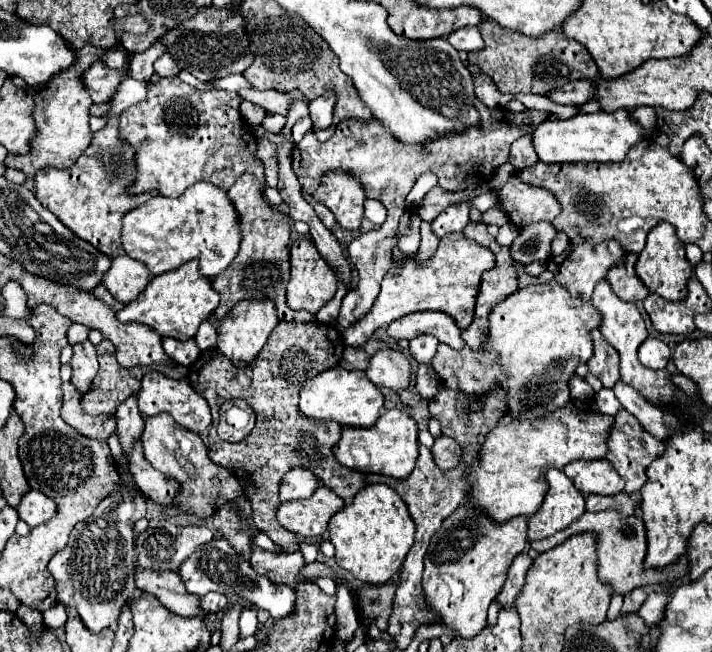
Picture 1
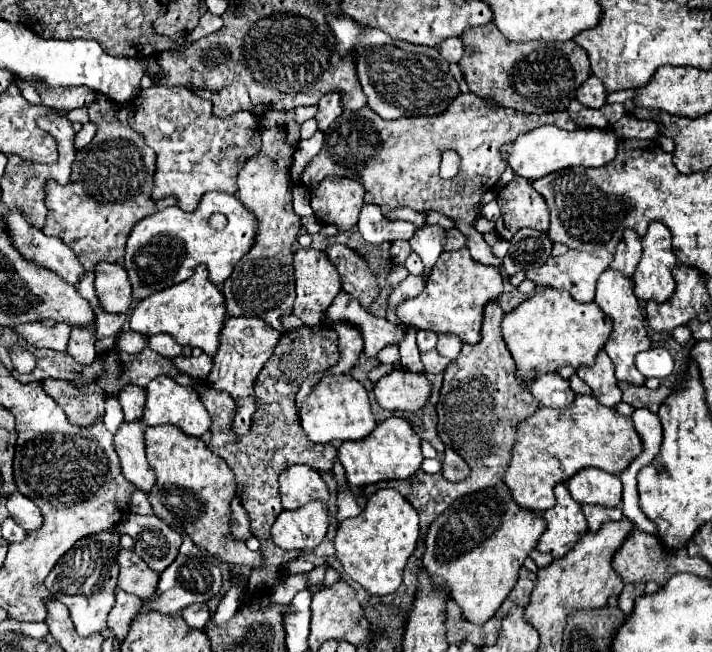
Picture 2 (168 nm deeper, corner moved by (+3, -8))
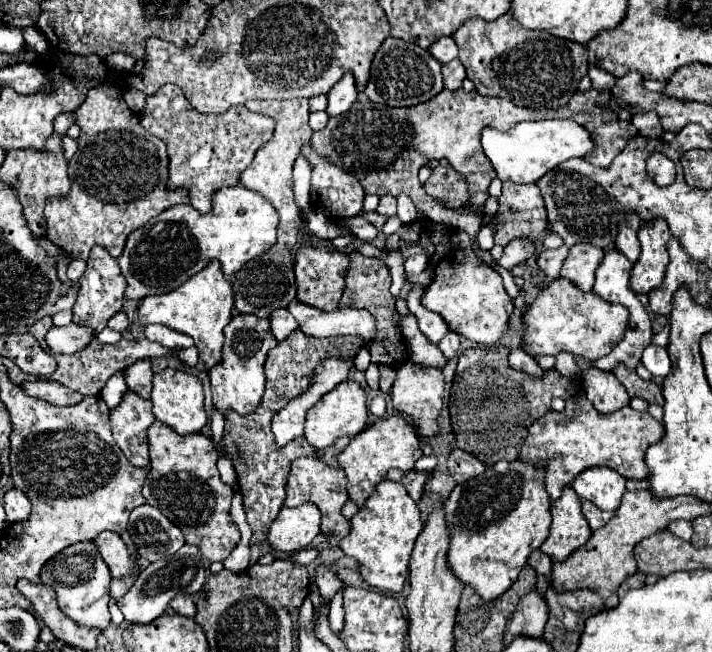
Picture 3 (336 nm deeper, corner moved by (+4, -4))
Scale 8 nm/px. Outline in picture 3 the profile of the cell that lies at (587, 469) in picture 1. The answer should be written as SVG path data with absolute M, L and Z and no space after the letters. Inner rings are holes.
M591 468L583 470L579 478L571 484L579 498L591 500L601 510L617 510L621 496L625 492L625 478L607 468Z

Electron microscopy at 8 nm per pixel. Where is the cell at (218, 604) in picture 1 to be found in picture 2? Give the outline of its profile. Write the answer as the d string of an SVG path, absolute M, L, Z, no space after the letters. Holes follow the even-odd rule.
M192 604L182 610L182 618L192 628L204 628L210 618L210 608L206 604Z

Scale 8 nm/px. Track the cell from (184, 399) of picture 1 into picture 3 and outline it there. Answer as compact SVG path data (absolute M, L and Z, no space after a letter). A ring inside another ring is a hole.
M163 370L153 376L153 416L161 420L163 424L171 426L179 434L195 434L201 432L201 428L207 424L207 412L203 404L203 388L197 376L177 372L177 370Z

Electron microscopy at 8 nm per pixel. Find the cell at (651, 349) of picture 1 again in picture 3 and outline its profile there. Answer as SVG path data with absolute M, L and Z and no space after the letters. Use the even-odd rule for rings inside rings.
M653 344L647 346L643 350L641 362L653 376L667 376L671 370L671 360L667 354L667 348L661 348L661 346L653 346Z

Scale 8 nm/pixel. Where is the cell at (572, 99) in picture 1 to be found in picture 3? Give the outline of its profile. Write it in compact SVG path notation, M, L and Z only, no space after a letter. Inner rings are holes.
M591 66L587 74L591 78L591 88L593 90L599 90L599 92L611 92L611 88L617 82L615 76L611 76L609 72L603 72L601 68L595 68L595 66Z

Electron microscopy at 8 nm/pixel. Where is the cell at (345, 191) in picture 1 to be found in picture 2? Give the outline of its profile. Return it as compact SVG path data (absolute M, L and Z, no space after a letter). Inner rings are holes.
M324 178L312 190L310 206L322 224L334 224L340 230L350 230L358 224L364 204L364 188L350 178Z

